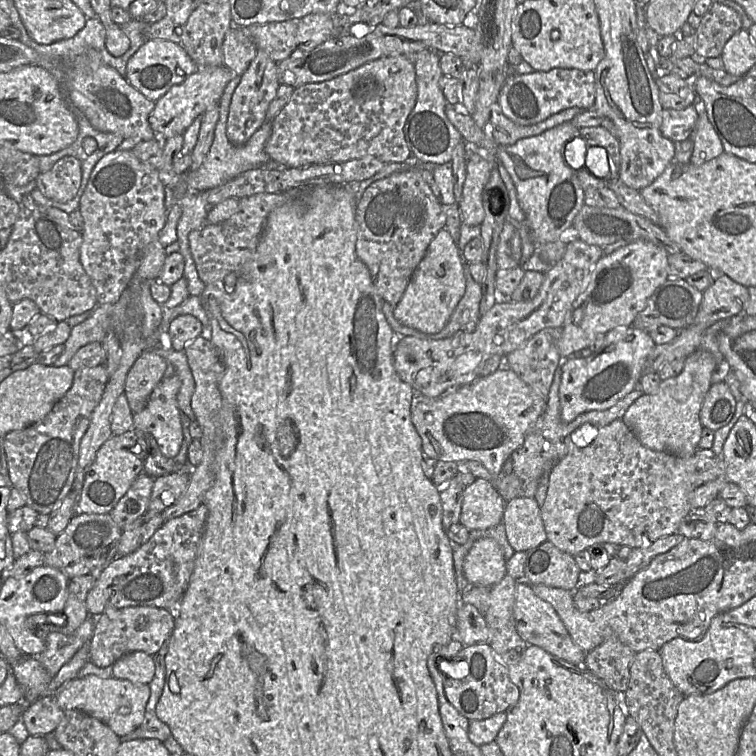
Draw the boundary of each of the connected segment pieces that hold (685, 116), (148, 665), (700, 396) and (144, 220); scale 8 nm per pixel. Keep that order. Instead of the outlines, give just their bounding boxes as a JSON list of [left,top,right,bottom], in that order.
[[660,101,703,142],[112,651,155,684],[622,348,717,457],[79,150,166,304]]

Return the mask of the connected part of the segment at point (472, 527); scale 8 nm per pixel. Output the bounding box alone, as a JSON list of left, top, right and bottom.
[460,478,505,531]

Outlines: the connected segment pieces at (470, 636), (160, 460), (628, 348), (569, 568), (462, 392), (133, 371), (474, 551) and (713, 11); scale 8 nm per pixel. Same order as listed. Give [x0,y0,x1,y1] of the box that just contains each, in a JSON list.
[[456,594,489,646],[143,412,192,479],[559,325,655,423],[525,539,580,592],[411,365,546,479],[124,349,166,414],[463,538,506,586],[696,1,742,59]]

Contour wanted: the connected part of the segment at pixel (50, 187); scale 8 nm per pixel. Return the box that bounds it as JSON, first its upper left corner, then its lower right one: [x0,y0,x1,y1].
[36,156,82,203]

